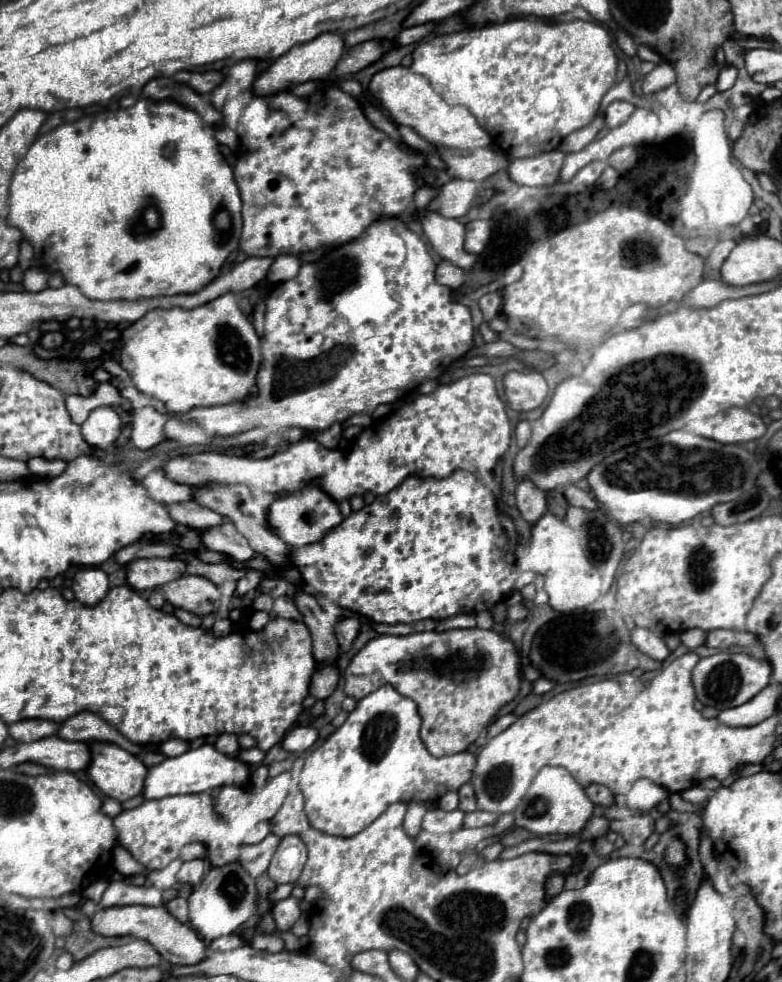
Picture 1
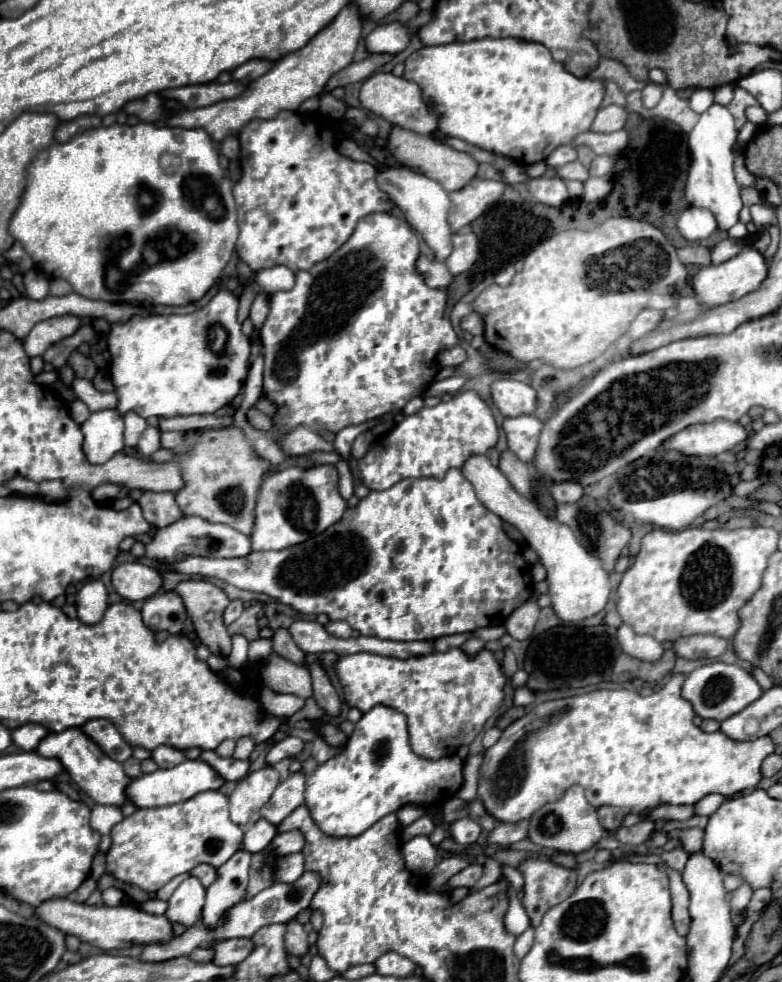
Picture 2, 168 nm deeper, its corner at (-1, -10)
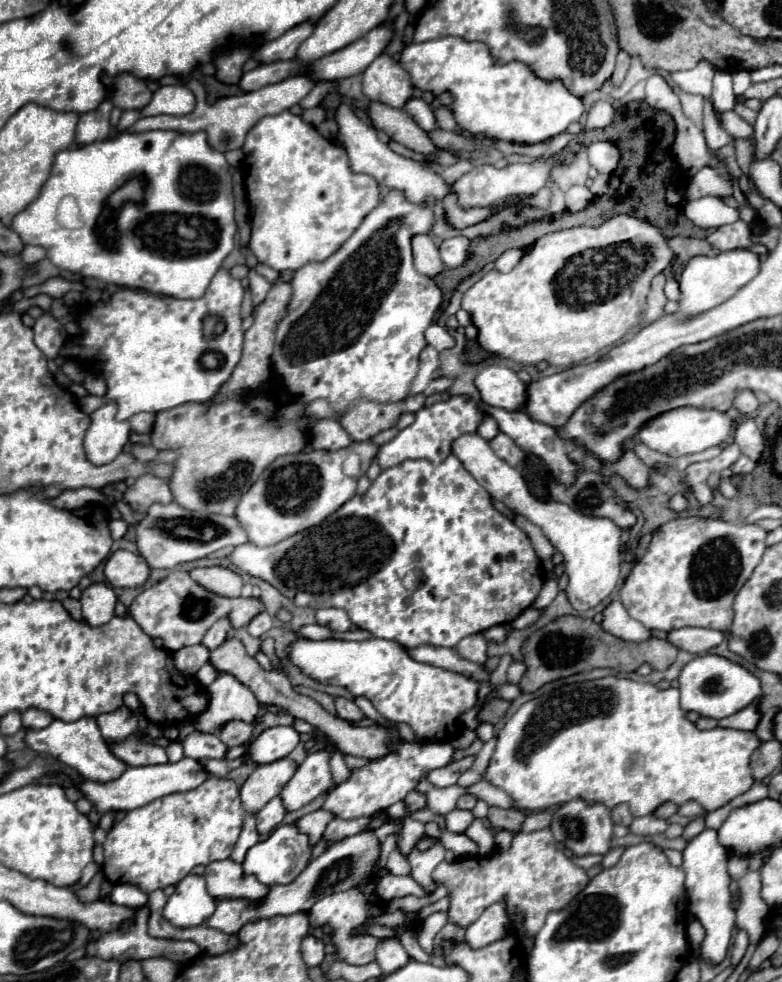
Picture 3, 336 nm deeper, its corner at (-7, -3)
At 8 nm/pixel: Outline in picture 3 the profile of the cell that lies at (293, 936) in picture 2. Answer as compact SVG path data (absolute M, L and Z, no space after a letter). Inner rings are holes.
M306 936L302 940L302 958L308 966L318 966L324 960L324 942L314 936Z

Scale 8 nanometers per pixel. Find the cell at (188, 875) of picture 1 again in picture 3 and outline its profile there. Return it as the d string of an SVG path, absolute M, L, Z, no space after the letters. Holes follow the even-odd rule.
M188 874L168 898L164 906L164 918L178 928L200 926L216 910L216 898L206 890L202 876Z

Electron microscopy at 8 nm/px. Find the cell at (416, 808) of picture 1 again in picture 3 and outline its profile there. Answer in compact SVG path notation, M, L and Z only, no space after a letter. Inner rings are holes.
M436 838L436 842L426 848L426 850L418 850L412 848L408 854L408 862L410 862L410 876L428 892L436 890L436 882L430 878L432 870L444 860L444 846L442 842Z

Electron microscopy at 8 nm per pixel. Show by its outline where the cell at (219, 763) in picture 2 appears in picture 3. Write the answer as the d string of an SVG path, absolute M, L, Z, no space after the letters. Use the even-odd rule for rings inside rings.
M192 732L190 736L184 738L182 746L184 746L184 756L192 756L196 760L204 760L204 758L224 760L228 752L226 744L216 734Z

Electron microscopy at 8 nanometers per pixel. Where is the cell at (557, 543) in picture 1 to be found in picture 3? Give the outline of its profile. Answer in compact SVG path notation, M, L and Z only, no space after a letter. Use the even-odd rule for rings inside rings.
M464 434L452 444L452 454L464 464L464 468L478 480L478 484L488 490L494 500L506 504L512 512L528 518L536 524L550 544L564 558L564 572L568 576L566 596L574 610L590 610L604 602L620 580L620 528L610 520L596 520L592 516L584 516L574 512L566 504L542 502L534 498L522 478L522 474L506 464L502 458L494 454L490 444L478 434Z

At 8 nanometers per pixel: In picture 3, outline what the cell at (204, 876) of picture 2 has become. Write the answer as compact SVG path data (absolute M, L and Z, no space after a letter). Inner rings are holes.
M220 860L206 866L204 880L208 892L214 898L246 898L246 900L262 900L268 892L264 884L256 880L256 876L246 876L242 866L232 860Z

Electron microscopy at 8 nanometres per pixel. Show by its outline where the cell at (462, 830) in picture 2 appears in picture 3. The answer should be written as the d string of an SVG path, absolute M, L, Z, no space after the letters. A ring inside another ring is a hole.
M452 810L448 814L448 830L450 832L466 832L466 828L472 824L474 816L470 810Z

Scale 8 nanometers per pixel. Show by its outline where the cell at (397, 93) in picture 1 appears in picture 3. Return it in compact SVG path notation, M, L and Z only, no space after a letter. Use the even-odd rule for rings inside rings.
M382 54L364 72L364 94L372 102L404 108L412 100L414 86L408 72L394 58Z

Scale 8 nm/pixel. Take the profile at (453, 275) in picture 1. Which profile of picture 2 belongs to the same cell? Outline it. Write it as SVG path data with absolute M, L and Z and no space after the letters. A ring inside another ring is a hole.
M424 255L418 257L418 273L426 279L428 287L446 289L450 285L450 281L452 281L452 275L450 275L448 267L442 261L428 259Z

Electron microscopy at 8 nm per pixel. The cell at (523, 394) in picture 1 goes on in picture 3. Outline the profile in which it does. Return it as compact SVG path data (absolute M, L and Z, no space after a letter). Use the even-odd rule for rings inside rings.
M488 366L476 380L476 388L484 404L498 406L510 412L522 410L528 402L528 384L518 378L518 374L506 366Z

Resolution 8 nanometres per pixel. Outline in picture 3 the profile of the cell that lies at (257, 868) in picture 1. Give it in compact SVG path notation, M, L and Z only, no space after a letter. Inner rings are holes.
M316 810L316 812L310 812L306 816L302 816L298 822L296 822L296 828L308 836L310 840L310 846L316 846L316 842L322 838L322 832L328 824L328 820L332 820L334 816L330 812L324 812L324 810Z

